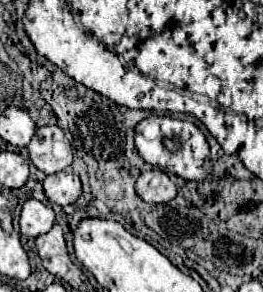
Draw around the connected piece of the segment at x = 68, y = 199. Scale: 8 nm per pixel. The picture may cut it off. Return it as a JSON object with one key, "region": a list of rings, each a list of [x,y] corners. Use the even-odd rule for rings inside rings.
{"region":[[[59,171],[55,175],[45,177],[43,181],[43,189],[45,195],[51,203],[57,203],[61,207],[73,205],[79,197],[81,197],[81,181],[79,175],[75,175],[73,171]]]}

